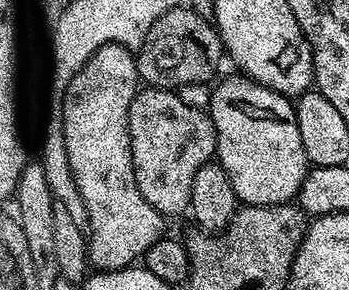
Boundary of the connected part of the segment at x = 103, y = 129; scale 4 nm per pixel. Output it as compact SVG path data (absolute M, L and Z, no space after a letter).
M106 43L85 61L85 65L77 73L62 92L63 132L65 133L65 150L69 153L69 169L75 178L77 189L85 201L87 221L85 224L87 257L92 268L99 271L120 271L142 260L147 251L158 239L164 238L164 216L160 215L145 197L141 197L141 189L137 189L137 181L133 173L133 157L131 156L131 138L129 137L129 105L140 86L138 69L135 67L136 56L132 48L123 47L120 43Z

